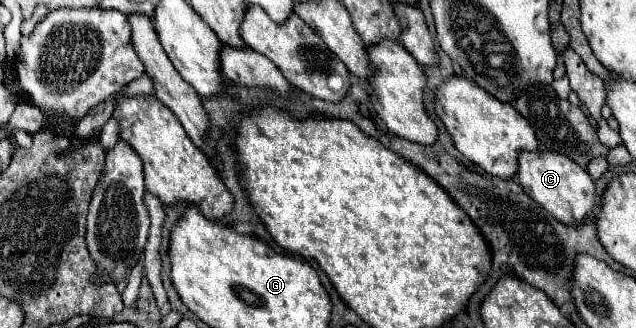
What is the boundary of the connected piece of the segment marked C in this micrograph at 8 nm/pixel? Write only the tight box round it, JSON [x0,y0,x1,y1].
[517,151,597,227]

